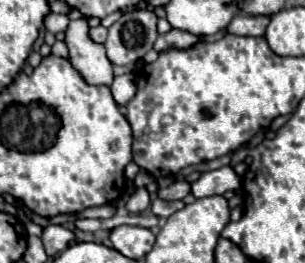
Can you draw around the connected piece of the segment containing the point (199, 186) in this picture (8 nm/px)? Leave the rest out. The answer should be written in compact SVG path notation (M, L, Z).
M226 165L214 171L202 173L202 177L192 183L192 195L196 199L210 197L210 195L224 195L226 191L238 191L240 187L242 187L240 177L230 165Z

